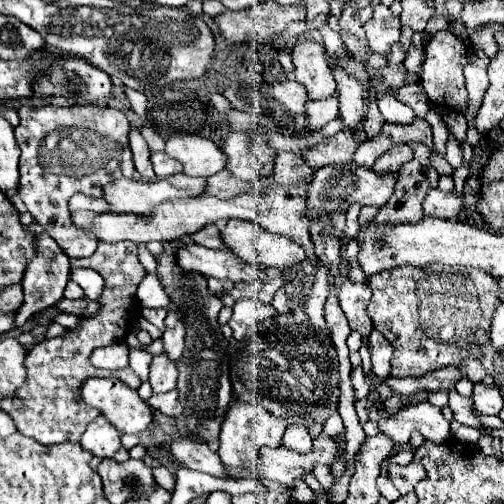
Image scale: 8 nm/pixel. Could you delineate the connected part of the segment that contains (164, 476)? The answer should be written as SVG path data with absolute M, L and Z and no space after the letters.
M164 466L156 467L153 469L153 475L161 487L168 490L169 492L172 492L174 490L175 479L173 478L168 468Z

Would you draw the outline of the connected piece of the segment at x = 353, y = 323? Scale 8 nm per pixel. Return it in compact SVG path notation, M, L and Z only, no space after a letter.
M345 280L339 292L339 304L347 316L351 330L361 332L363 342L367 342L369 332L373 330L373 322L367 316L367 302L371 298L371 288L367 284L355 284Z

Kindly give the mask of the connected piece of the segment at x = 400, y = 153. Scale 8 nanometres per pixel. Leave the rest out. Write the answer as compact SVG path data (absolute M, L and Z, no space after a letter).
M401 144L391 148L387 154L383 154L373 168L377 168L377 172L389 172L389 168L399 168L401 164L409 162L413 158L413 148L409 144Z

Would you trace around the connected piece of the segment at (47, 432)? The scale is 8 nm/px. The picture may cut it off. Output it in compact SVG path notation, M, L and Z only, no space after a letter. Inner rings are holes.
M99 242L93 256L71 260L71 266L91 268L103 276L105 290L99 296L99 302L103 304L101 312L95 318L85 318L77 328L67 330L61 338L37 342L29 350L29 356L25 360L25 366L27 366L25 384L15 392L15 396L9 396L1 402L1 410L5 410L13 418L17 432L21 432L23 436L35 438L41 444L59 444L59 442L67 442L67 440L79 442L79 438L87 430L87 426L99 416L97 408L89 408L89 406L81 404L81 400L77 396L77 388L81 386L81 380L91 378L91 376L117 378L123 384L129 384L129 388L133 388L133 390L137 390L141 384L141 380L135 374L119 374L113 370L101 370L101 368L95 368L89 360L89 356L95 348L123 338L129 330L129 324L137 318L139 304L135 298L135 290L145 276L145 268L137 258L137 244L133 244L133 242L117 242L117 244ZM15 398L23 400L25 406L21 410L17 410L13 406Z

